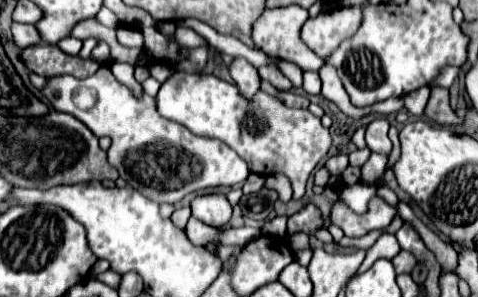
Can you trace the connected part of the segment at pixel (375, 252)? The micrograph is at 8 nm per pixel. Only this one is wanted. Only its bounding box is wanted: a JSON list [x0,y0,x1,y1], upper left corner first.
[358,233,400,273]

